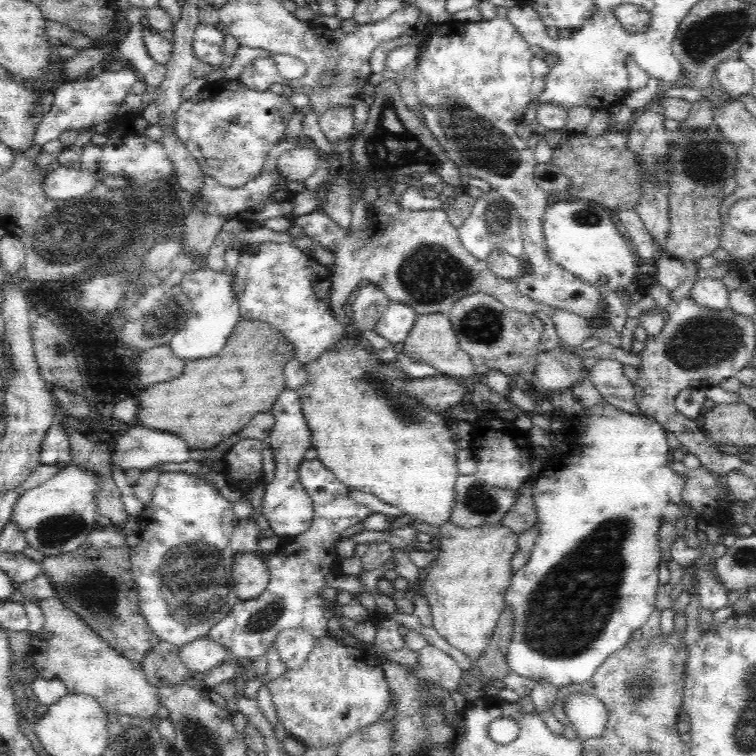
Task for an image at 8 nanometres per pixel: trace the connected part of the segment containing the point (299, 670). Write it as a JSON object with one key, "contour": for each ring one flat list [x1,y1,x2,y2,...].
{"contour":[[334,636,315,638,306,660,267,684,282,727,306,748,338,748,355,732,382,719,391,693,382,662,370,649,344,645]]}

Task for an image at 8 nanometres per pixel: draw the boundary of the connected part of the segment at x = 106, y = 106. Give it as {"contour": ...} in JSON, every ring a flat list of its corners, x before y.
{"contour":[[125,65,120,72,103,71,100,76,90,80,76,80,63,84,54,96,52,109,36,129,33,145,42,147,49,142,59,140,65,132,76,131,77,134,82,134,83,131,94,129,98,124,112,123,117,119,121,104,132,92,131,89,137,80,132,68]]}

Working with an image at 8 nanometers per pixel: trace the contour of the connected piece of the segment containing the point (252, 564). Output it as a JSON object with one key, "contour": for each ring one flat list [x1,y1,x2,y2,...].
{"contour":[[238,554,232,566,234,591,239,601,254,600,269,584,269,573,262,554]]}

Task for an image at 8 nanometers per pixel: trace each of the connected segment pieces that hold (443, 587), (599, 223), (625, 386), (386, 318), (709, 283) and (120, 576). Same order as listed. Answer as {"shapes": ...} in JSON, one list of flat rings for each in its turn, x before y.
{"shapes":[[[452,522,440,527,441,535,437,537,437,556,428,568,428,578,422,583,421,591,426,594,430,606,434,629,448,641,450,646,462,650,474,663,480,652,486,648,495,630,500,613,504,610,506,592,510,587,515,572,511,566,512,558,518,548,517,534,499,522,488,522,478,526,456,526]],[[576,199,559,200,547,206,543,217,545,246,549,257,564,270,595,286,607,308,605,316,610,326,620,335,626,328,626,306,622,304,616,290,624,289,635,279,636,256,622,234,618,234,613,218,603,206,594,201]],[[600,358,587,374,608,404,640,416,642,411,634,401,635,388,632,381,626,377,624,368,625,365,618,360]],[[390,301,376,323,376,334,392,344,400,344,406,340,418,317,419,314,407,304]],[[698,279,689,292,696,305,710,311,725,311,729,308,729,292,721,280]],[[130,516,123,533,118,533,112,524,107,527,97,525,87,536,84,544,76,550,57,556,44,557,40,562,41,573,54,586,57,600,80,618,122,656,140,663,144,654,158,642,158,638,148,627,140,613,138,590,133,582,130,552,126,536,139,532,137,517]]]}

